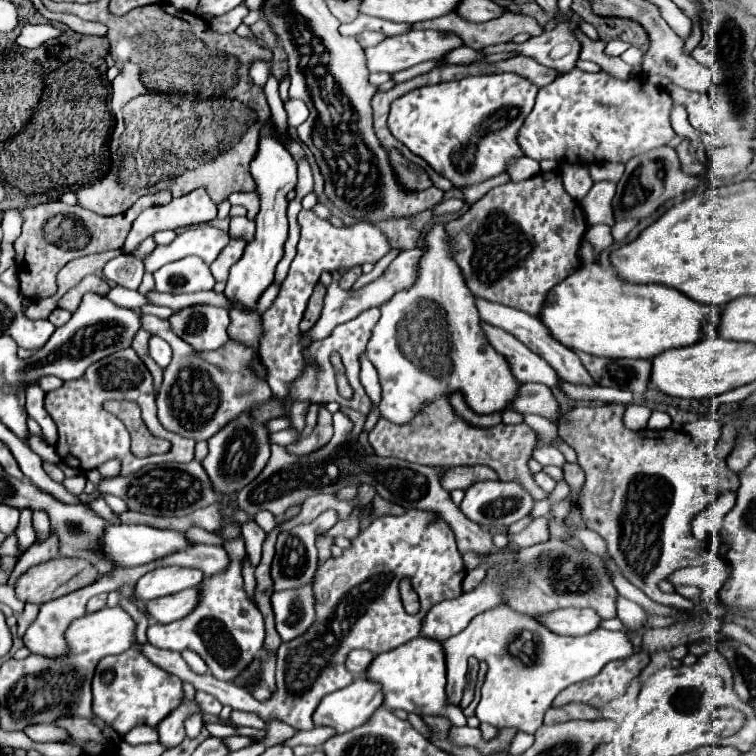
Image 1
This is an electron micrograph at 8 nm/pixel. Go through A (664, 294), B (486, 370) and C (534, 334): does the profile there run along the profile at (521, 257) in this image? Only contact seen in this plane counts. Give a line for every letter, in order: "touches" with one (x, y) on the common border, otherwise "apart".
A: touches (556, 285)
B: touches (457, 263)
C: touches (508, 306)

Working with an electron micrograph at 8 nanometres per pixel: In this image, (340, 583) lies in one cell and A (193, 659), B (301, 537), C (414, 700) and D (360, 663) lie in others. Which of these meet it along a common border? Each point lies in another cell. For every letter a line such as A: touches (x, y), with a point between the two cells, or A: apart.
A: touches (190, 666)
B: touches (315, 572)
C: touches (398, 645)
D: touches (348, 655)

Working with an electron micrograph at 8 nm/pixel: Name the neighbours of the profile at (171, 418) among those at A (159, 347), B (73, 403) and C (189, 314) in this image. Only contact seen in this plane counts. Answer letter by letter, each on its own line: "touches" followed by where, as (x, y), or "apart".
A: touches (169, 345)
B: touches (163, 425)
C: touches (189, 344)

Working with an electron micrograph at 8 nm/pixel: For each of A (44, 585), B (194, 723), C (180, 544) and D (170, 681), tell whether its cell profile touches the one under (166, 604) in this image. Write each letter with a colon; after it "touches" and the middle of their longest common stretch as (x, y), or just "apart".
A: apart
B: apart
C: apart
D: apart

